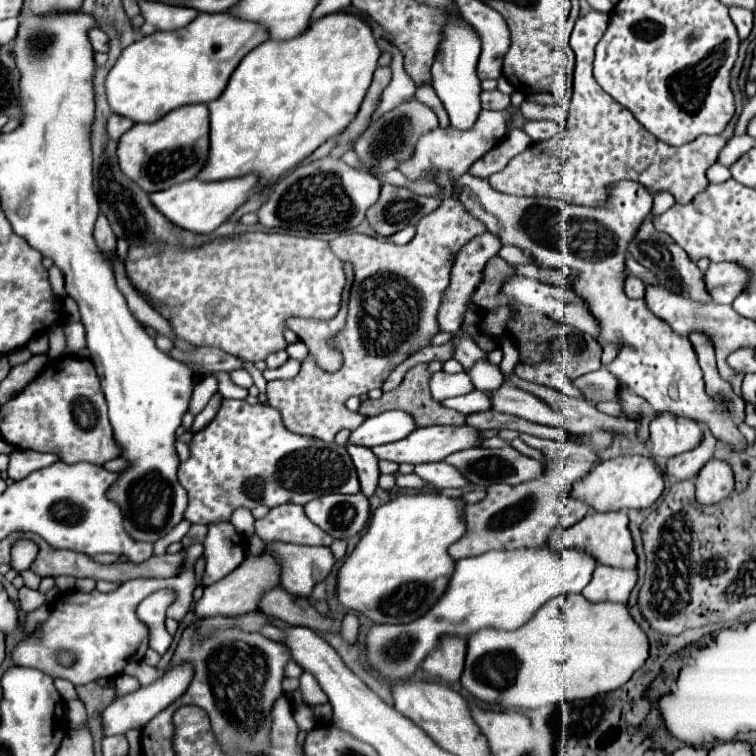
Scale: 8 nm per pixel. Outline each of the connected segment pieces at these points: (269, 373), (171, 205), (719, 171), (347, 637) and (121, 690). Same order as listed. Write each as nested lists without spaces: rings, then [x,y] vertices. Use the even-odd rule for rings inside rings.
[[[287,359],[279,369],[265,369],[263,371],[263,377],[267,379],[267,381],[271,381],[271,379],[293,379],[297,373],[299,373],[299,361],[297,359]]]
[[[249,173],[243,177],[233,177],[233,179],[223,179],[223,181],[199,181],[193,179],[189,183],[179,183],[177,187],[169,187],[169,191],[157,191],[151,195],[153,205],[175,225],[189,229],[193,233],[211,233],[215,231],[221,223],[225,223],[237,207],[241,207],[253,189],[259,183],[259,175]]]
[[[719,163],[709,169],[709,181],[711,181],[711,183],[723,183],[723,181],[727,181],[729,177],[731,177],[731,171],[729,171],[727,167],[719,165]]]
[[[348,613],[342,621],[340,635],[348,644],[354,644],[359,631],[359,617],[355,613]]]
[[[127,674],[118,675],[114,680],[114,684],[117,697],[136,691],[140,687],[137,679]]]

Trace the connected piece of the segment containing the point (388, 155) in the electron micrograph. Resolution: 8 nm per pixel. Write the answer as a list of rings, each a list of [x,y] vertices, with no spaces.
[[[411,99],[407,103],[401,103],[399,107],[395,107],[393,111],[387,111],[383,115],[379,115],[375,121],[371,121],[371,125],[357,137],[353,151],[357,153],[359,161],[363,167],[367,167],[373,173],[387,173],[399,167],[401,161],[409,159],[409,155],[413,155],[417,139],[425,133],[437,127],[437,117],[435,113],[419,103],[417,99]]]

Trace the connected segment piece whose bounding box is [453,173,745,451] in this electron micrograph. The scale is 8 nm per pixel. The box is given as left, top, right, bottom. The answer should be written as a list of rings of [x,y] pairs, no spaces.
[[[469,173],[461,175],[455,185],[457,199],[465,205],[465,209],[481,219],[487,227],[489,233],[495,233],[501,237],[505,245],[517,245],[525,253],[533,255],[537,265],[567,265],[575,271],[579,271],[579,279],[573,285],[573,291],[581,295],[593,315],[599,319],[601,325],[601,339],[605,343],[621,343],[621,351],[613,363],[607,365],[607,371],[617,377],[621,383],[629,385],[631,391],[647,399],[647,403],[655,409],[655,413],[675,413],[675,415],[685,415],[691,417],[711,429],[711,433],[717,439],[725,439],[731,443],[733,451],[743,451],[745,445],[741,443],[741,433],[729,415],[721,405],[717,405],[707,393],[705,393],[705,383],[703,383],[703,373],[701,367],[697,365],[697,355],[693,351],[693,345],[689,343],[687,337],[677,335],[665,321],[655,317],[647,307],[645,301],[631,301],[623,293],[623,269],[625,269],[625,259],[627,259],[627,243],[633,239],[637,233],[637,227],[641,221],[649,215],[653,197],[647,193],[647,189],[635,181],[619,181],[609,187],[609,201],[605,207],[581,207],[581,205],[563,205],[563,201],[555,199],[545,199],[545,197],[515,197],[515,195],[505,195],[495,191],[487,179],[477,179]]]

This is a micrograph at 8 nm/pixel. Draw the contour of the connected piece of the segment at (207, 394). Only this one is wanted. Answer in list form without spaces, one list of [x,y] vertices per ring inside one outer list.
[[[209,375],[205,377],[199,385],[195,385],[195,391],[193,391],[193,397],[191,397],[191,405],[189,405],[189,411],[193,415],[197,415],[205,405],[207,401],[213,397],[213,393],[218,389],[218,380],[215,375]]]

